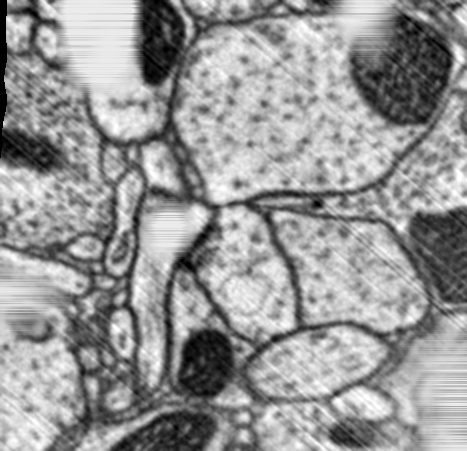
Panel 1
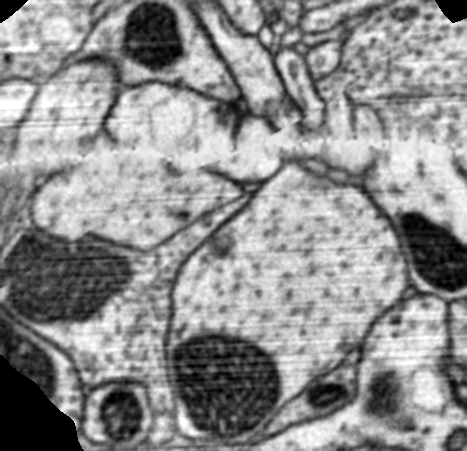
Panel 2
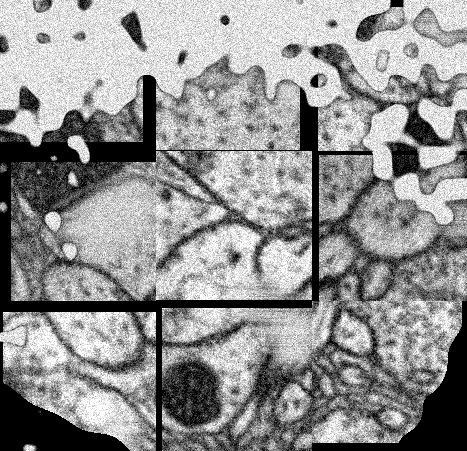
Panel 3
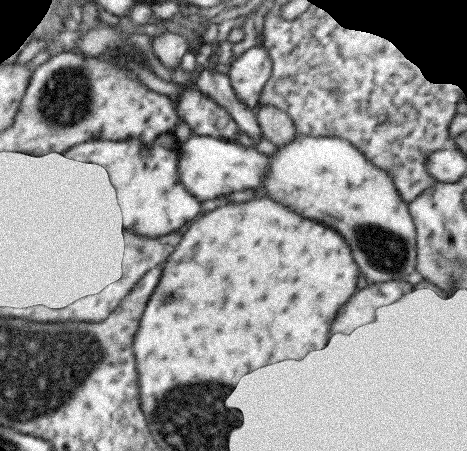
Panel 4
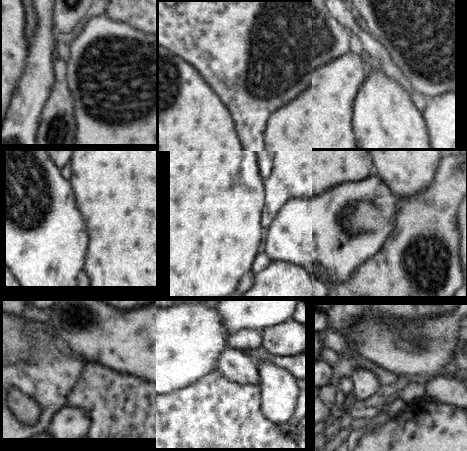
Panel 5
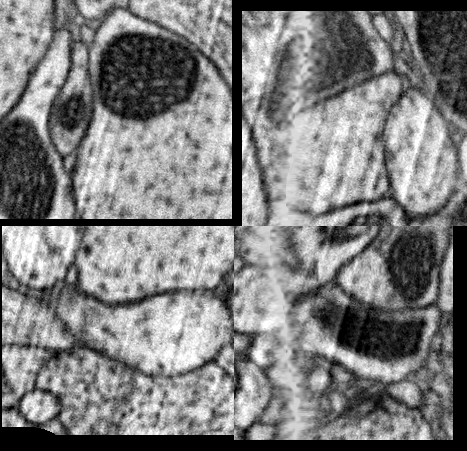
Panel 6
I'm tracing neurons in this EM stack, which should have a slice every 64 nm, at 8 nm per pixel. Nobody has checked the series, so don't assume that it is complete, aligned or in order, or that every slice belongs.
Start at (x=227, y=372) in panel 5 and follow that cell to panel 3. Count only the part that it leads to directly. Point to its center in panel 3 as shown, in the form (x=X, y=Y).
(x=376, y=279)

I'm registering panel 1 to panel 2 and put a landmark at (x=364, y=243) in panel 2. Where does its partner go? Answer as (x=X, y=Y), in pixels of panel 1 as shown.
(x=206, y=94)

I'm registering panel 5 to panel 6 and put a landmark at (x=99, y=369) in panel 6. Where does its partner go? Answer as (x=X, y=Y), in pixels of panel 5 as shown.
(x=120, y=379)

